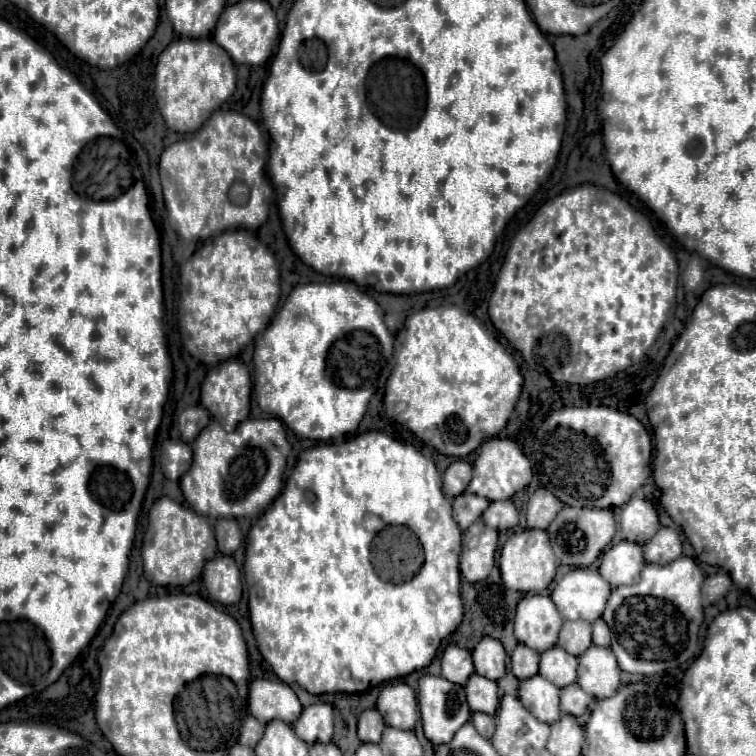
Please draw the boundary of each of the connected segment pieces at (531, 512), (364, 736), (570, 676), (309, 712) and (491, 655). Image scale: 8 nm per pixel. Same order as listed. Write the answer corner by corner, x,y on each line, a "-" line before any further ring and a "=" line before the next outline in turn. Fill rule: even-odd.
537,489
527,503
527,527
529,529
547,529
555,515
563,509
563,503
547,489
=
377,709
363,711
357,721
357,735
365,743
379,743
379,737
385,729
385,721
=
555,645
541,655
539,675
543,675
553,685
563,689
563,687
575,683
575,679
577,679
577,657
=
315,703
305,707
293,729
305,743
329,743
333,737
333,707
329,703
=
483,637
473,649
475,673
487,679
501,679
505,675
505,649
493,637

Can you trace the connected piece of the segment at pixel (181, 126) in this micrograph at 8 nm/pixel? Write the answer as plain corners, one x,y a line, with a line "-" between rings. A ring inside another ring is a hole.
175,39
159,55
155,67
155,99
167,123
177,133
197,131
209,115
235,93
235,63
213,39

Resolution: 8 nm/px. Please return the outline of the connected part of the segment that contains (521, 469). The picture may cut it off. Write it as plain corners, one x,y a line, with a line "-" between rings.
487,439
479,447
479,457
473,463
473,479
467,487
467,493
475,493
479,497
485,497
489,501
499,501
499,499
511,499
517,491
525,489
531,481
531,463
525,457
523,449
511,441
511,439

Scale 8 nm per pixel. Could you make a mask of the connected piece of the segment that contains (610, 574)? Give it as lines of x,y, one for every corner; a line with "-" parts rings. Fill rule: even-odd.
619,541
601,555
599,573
611,583
611,587
633,585
635,581
639,581
643,565
645,559
641,545
635,545
631,541

